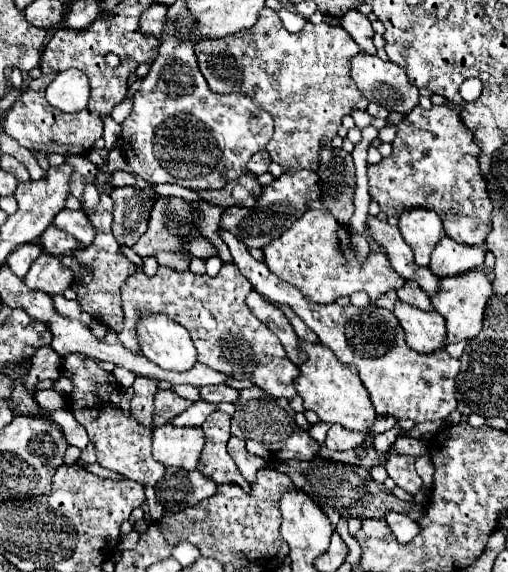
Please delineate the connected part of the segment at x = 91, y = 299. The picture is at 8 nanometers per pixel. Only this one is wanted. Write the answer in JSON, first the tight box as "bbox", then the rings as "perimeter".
{"bbox":[72,194,136,332],"perimeter":[[[102,194],[100,196],[100,202],[96,208],[84,208],[86,210],[86,216],[90,218],[90,222],[96,226],[98,234],[96,234],[96,240],[92,246],[88,248],[80,248],[76,252],[76,258],[78,262],[84,266],[84,268],[90,268],[92,270],[92,280],[90,282],[82,282],[82,280],[76,280],[72,284],[72,290],[78,294],[78,302],[82,306],[82,310],[86,310],[92,318],[108,324],[114,332],[120,332],[120,326],[122,326],[122,316],[120,316],[120,310],[122,310],[122,302],[120,302],[120,286],[124,284],[124,280],[128,278],[128,274],[136,272],[136,266],[126,260],[118,250],[120,250],[120,244],[116,242],[114,234],[112,234],[112,198],[108,194]]]}

